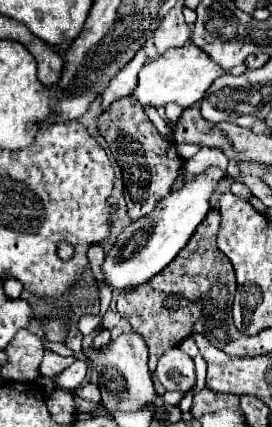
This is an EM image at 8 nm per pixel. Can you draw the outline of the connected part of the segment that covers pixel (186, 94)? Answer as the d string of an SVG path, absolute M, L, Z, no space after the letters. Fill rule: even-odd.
M193 44L171 48L163 56L147 62L141 68L131 98L135 98L139 104L147 104L153 108L165 106L169 102L177 102L179 106L193 106L197 100L203 98L207 88L221 74L227 74L227 70L219 70L219 66L215 66L215 62L211 62L211 58L207 58L207 54L203 54L203 50L195 48Z

